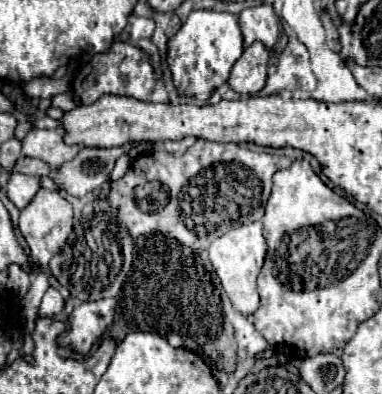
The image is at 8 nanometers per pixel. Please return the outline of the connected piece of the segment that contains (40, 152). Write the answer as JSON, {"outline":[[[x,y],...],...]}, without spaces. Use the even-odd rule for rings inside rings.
{"outline":[[[32,128],[22,140],[22,156],[44,160],[50,166],[74,160],[80,146],[68,146],[62,142],[62,130],[38,130]]]}

